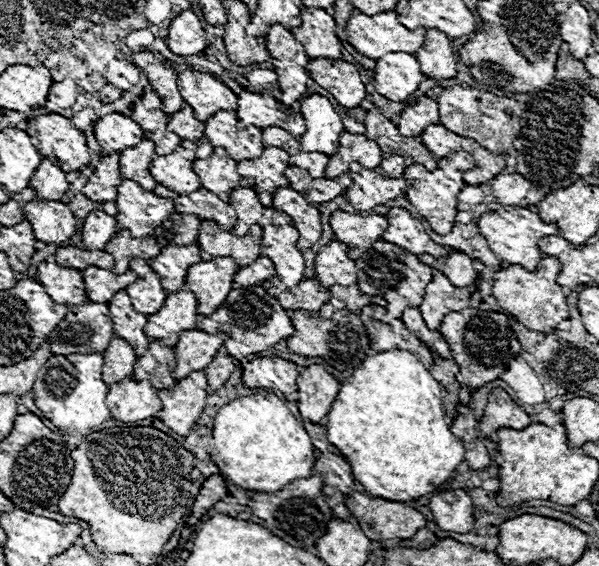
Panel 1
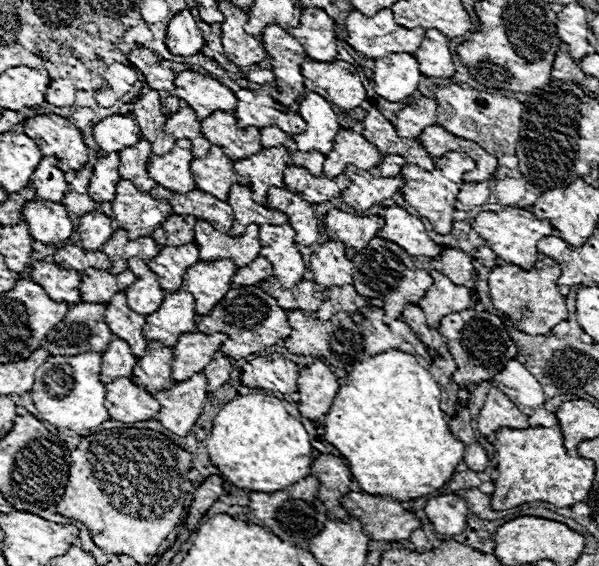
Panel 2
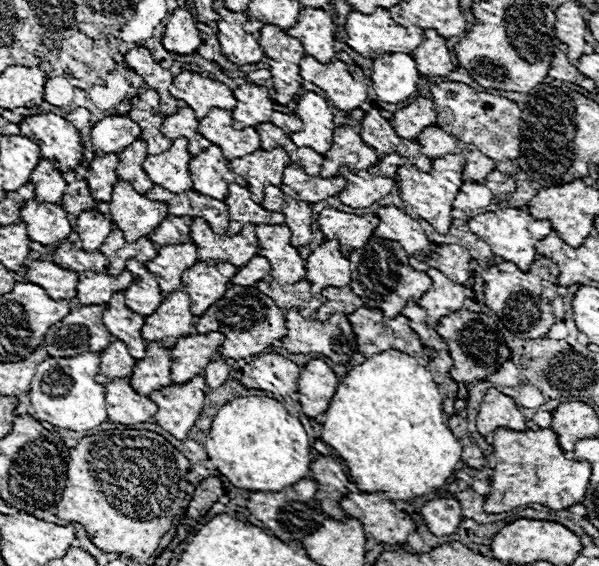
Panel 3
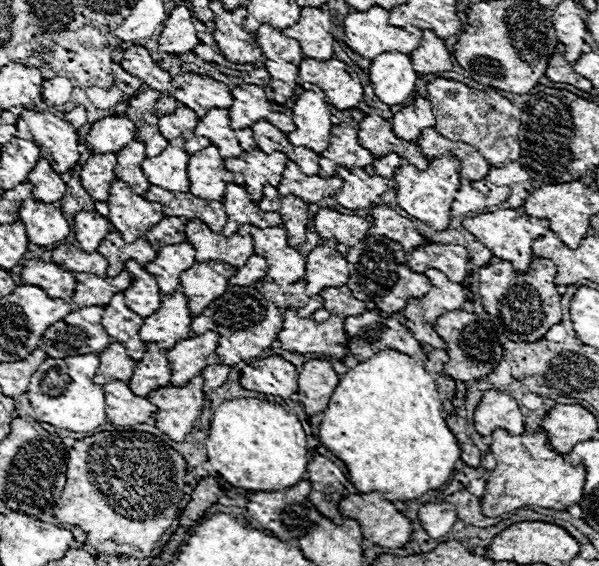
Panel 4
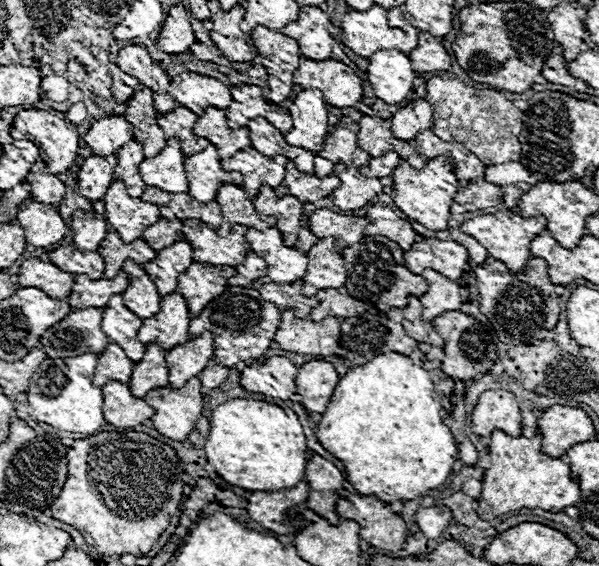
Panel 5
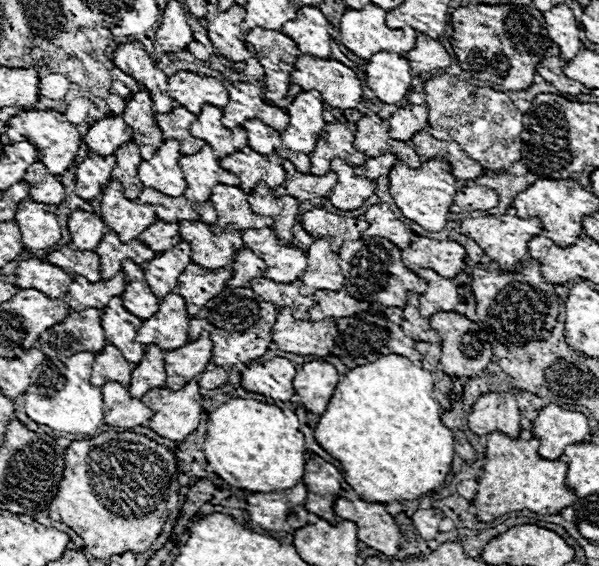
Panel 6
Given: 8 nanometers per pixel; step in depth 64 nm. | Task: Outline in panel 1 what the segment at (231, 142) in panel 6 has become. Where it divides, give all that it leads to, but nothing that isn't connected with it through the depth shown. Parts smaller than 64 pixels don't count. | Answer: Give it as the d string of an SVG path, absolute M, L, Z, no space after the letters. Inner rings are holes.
M220 110L212 120L206 122L206 140L216 148L228 148L228 154L234 160L254 160L262 156L262 128L238 128L238 116L234 110Z

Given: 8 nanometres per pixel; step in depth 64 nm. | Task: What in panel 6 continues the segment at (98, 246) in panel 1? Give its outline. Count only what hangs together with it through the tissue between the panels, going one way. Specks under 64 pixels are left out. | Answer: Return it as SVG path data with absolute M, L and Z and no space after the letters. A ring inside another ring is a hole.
M74 210L70 214L68 230L70 230L72 244L78 250L94 250L104 238L104 234L110 232L98 214L84 212L84 210Z

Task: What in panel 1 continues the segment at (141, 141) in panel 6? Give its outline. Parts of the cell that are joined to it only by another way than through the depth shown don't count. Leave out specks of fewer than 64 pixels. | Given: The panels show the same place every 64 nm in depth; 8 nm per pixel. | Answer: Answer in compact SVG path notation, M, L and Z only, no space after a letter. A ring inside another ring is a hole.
M156 92L144 94L132 108L132 118L144 128L144 136L156 144L156 154L170 154L182 142L180 136L166 130L168 114L162 112L162 102Z

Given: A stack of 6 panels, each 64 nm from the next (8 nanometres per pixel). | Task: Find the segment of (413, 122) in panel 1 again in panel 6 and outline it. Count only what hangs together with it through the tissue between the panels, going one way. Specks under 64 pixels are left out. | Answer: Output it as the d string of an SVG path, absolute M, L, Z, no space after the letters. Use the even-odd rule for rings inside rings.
M406 104L390 116L390 136L396 140L410 140L416 132L428 128L428 106Z

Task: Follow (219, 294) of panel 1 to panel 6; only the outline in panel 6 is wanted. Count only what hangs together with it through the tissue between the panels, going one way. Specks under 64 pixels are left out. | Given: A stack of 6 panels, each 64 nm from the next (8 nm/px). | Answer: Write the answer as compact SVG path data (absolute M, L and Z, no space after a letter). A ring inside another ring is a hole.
M190 264L180 276L176 294L180 294L186 300L186 310L190 316L196 316L200 308L212 300L218 292L224 290L226 282L232 278L232 270L218 268L218 270L206 270L196 264Z

